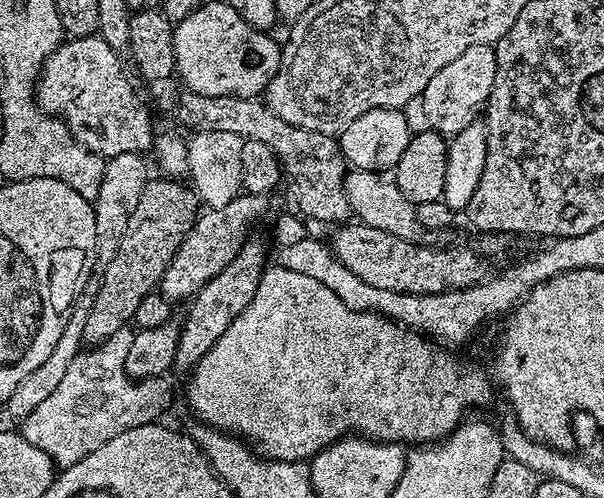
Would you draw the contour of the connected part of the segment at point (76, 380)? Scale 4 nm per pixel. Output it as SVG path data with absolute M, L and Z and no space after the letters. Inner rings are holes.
M127 326L116 330L104 343L79 352L52 394L44 398L32 414L21 419L20 431L25 440L44 450L59 469L80 462L80 458L92 454L92 450L100 450L104 442L110 441L124 430L155 423L161 417L159 415L171 406L174 390L169 377L148 376L135 379L127 373L128 351L133 337L133 329Z

